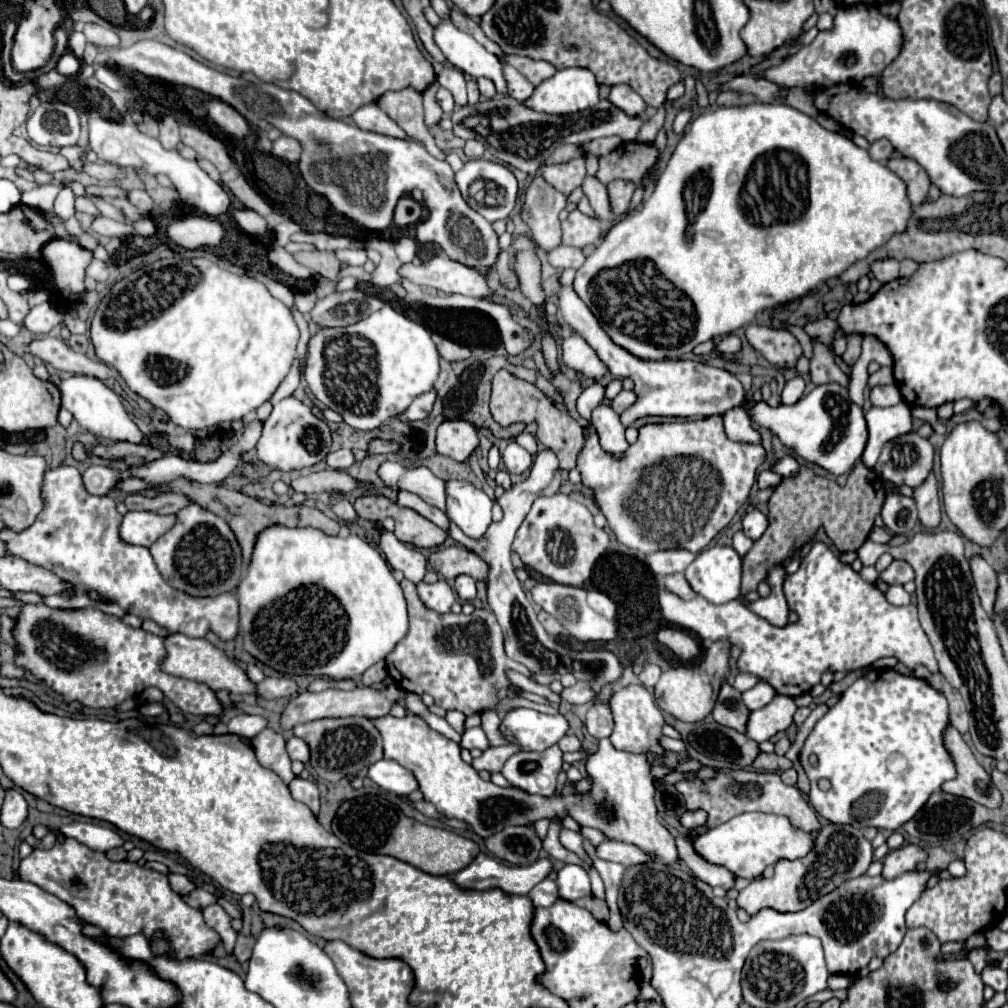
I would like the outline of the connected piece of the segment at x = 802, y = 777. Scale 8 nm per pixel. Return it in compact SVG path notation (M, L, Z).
M799 760L793 762L793 768L798 774L796 785L798 786L799 790L801 790L801 792L805 792L806 794L808 794L810 790L810 782Z

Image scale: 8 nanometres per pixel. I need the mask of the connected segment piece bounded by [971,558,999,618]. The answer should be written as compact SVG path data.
M983 558L971 560L971 572L975 578L975 588L981 598L981 604L985 608L987 616L993 618L993 606L995 606L995 596L997 596L997 586L999 586L997 574Z

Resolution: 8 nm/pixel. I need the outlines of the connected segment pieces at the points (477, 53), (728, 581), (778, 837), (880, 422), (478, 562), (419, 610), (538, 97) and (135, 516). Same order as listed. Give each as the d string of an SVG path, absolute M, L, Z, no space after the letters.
M439 20L439 24L433 28L433 40L455 68L471 76L485 76L493 80L497 92L507 90L501 72L501 62L495 54L487 52L473 36L461 32L449 20Z
M731 546L703 550L685 570L689 586L711 604L741 596L741 558Z
M743 812L727 820L725 824L707 830L699 838L695 838L693 846L707 862L725 866L737 878L753 880L763 874L765 866L775 864L779 858L787 858L787 860L803 858L813 848L813 842L815 838L811 834L793 828L785 816L765 814L765 812Z
M871 406L865 412L865 420L867 420L867 428L869 428L869 442L863 452L861 462L867 464L867 468L873 468L885 442L909 432L911 414L909 414L909 408Z
M463 546L433 552L429 556L429 566L445 580L455 580L459 574L467 574L475 580L485 580L487 576L487 564L475 552Z
M403 580L401 588L407 600L409 632L385 658L389 676L401 688L417 694L429 694L437 706L445 710L459 710L465 716L493 710L501 698L515 696L505 670L513 668L525 676L531 676L531 672L505 654L503 632L491 610L473 610L469 616L453 612L437 614L423 606L413 582Z
M563 68L541 82L531 100L523 104L543 114L567 116L587 110L599 102L599 84L587 68Z
M127 512L121 524L121 538L129 544L151 546L159 536L163 536L175 524L175 514L155 514L155 512Z

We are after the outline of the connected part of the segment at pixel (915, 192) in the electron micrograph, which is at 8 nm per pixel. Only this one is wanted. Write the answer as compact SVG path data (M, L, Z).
M891 158L891 160L887 160L887 168L891 172L895 172L907 184L907 194L909 194L913 208L917 208L919 204L923 204L927 200L931 182L929 182L927 172L915 160Z

